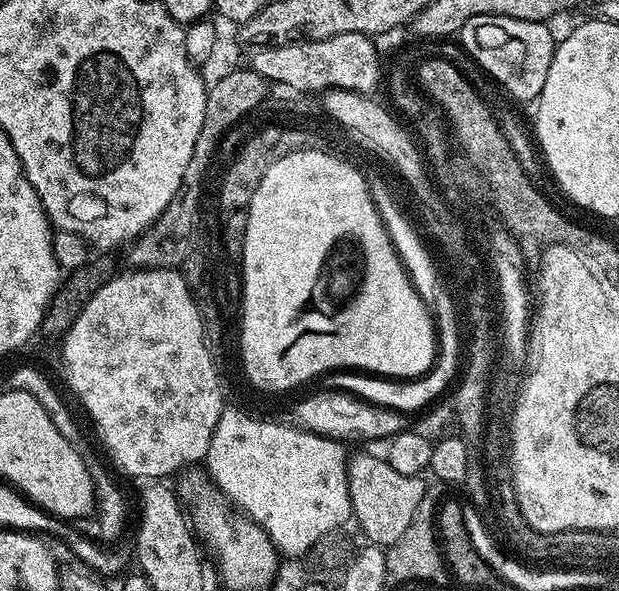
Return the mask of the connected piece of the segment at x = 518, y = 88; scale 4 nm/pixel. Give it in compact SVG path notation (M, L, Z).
M472 17L472 21L462 26L460 46L482 66L503 92L507 91L514 99L534 101L544 89L544 77L548 77L548 65L552 65L556 46L556 38L548 28L546 23L520 21L512 17Z

